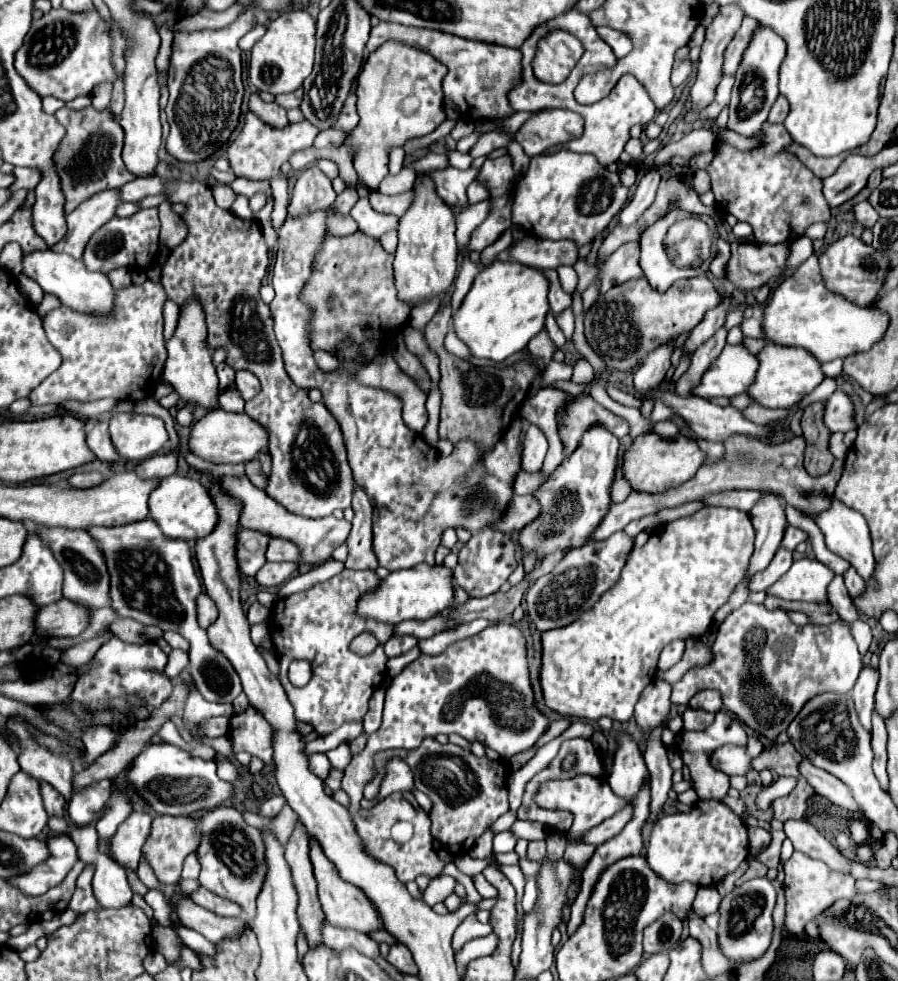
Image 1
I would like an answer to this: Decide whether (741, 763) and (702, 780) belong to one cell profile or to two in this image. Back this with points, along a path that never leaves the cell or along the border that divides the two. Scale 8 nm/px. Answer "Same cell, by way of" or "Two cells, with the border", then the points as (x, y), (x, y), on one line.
Two cells, with the border (730, 776), (712, 766), (712, 752), (728, 744), (746, 746)

